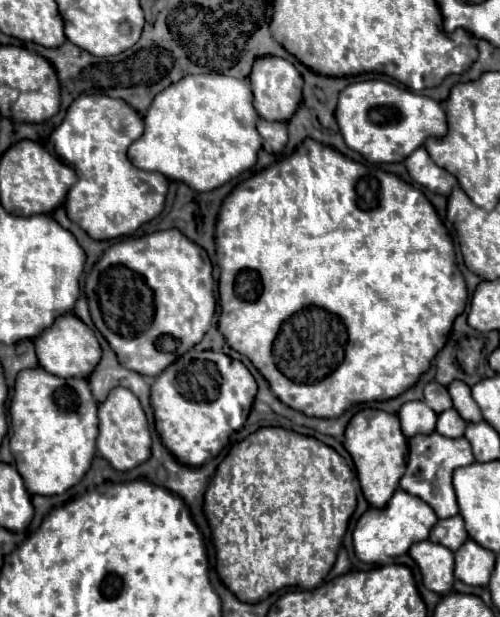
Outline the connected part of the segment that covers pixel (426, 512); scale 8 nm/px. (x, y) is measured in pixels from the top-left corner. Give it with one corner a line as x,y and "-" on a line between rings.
397,490
385,508
381,508
381,510
369,508
359,518
359,522
353,530
355,554
361,562
385,564
389,558
397,558
401,554
407,554
415,542
427,540
429,532
437,520
439,518
429,504
421,502
421,498
417,498
413,494
405,494
403,490

